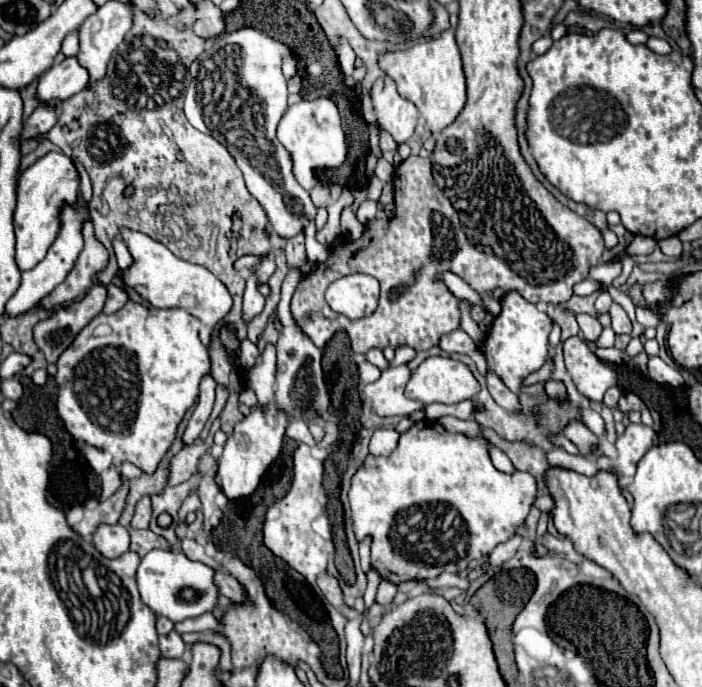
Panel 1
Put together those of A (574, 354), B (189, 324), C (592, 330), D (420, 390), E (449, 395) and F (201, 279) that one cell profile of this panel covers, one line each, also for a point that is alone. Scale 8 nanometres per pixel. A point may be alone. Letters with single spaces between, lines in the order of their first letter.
A
B
C
D E
F

